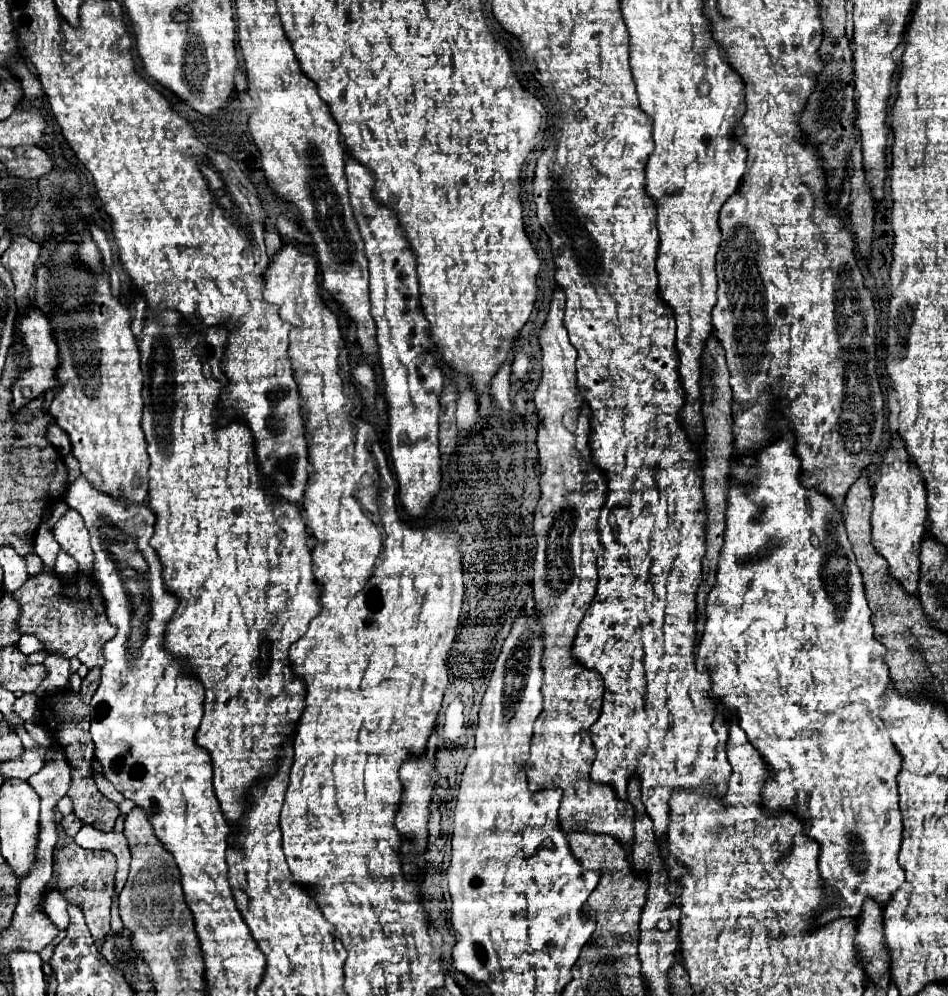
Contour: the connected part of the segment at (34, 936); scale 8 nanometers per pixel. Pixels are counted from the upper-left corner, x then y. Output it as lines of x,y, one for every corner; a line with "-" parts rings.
19,893
13,921
1,933
1,937
11,949
39,953
57,937
57,933
57,925
53,925
51,919
41,911
41,893

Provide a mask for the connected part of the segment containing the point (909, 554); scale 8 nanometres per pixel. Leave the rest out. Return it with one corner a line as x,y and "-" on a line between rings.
901,437
883,455
881,479
875,483
873,497
873,545
875,549
889,561
889,573
907,589
907,593
915,593
919,579
919,545
925,533
927,523
927,491
919,469
909,459
905,443

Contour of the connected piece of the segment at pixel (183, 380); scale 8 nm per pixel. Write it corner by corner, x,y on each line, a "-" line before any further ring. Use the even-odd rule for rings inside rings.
147,309
145,313
145,325
141,331
141,339
139,339
139,349
141,349
141,369
143,369
143,431
145,431
145,439
147,439
147,453
151,459
151,467
149,467
149,507
153,509
153,513
157,515
157,523
155,523
155,533
151,537
151,547
155,547
155,551
161,557
163,563
163,579
165,585
169,587
169,591
173,591
179,599
181,605
177,607
173,619
167,625
167,651
171,655
183,655
187,659
189,669
201,679
203,687
205,687
205,715
203,721
197,729
195,741
205,747
211,755
211,763
213,763
213,785
215,785
215,793
217,799
221,803
223,815
227,817
227,823
233,827
239,821
239,815
243,815
243,803
245,803
245,795
247,795
247,787
251,787
257,779
271,775
275,771
275,761
281,755
281,743
287,737
287,733
291,733
291,725
295,725
305,709
305,683
301,677
295,675
291,661
289,661
289,645
293,641
297,641
301,635
305,635
309,621
313,617
319,615
321,611
321,585
315,581
313,577
313,561
311,561
311,549
307,547
309,541
309,533
307,533
307,525
303,521
301,515
301,503
293,503
289,499
283,499
279,495
279,483
275,483
273,479
267,479
261,473
257,455
255,455
255,439
251,435
251,429
247,427
247,423
239,417
227,421
225,425
221,425
221,409
219,409
219,393
229,385
227,375
221,369
221,357
223,351
227,349
227,339
229,339
229,327
223,325
215,325
215,327
205,327
201,331
195,331
195,327
191,323
187,323
185,319
181,319
179,311
171,311
171,309

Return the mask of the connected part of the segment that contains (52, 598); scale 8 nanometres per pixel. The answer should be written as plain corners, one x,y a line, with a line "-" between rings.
43,569
15,591
15,599
23,607
17,621
19,631
37,635
45,643
47,653
79,657
89,669
103,665
103,643
115,635
115,627
107,623
105,603
95,579
75,575
67,583
61,583
55,573

